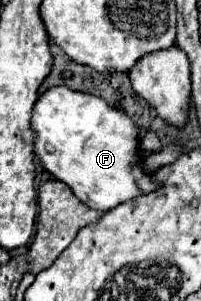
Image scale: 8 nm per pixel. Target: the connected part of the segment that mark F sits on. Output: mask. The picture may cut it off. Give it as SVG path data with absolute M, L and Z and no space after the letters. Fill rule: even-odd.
M63 85L51 87L35 103L31 123L33 123L33 129L37 133L35 153L41 159L43 167L51 175L55 175L55 179L67 183L71 187L71 191L79 197L79 201L85 203L87 207L105 213L127 199L133 199L137 195L143 195L143 193L157 189L153 175L149 175L141 167L139 127L133 123L133 119L129 115L111 107L105 99L89 95L89 93L81 93L81 91L71 91Z

